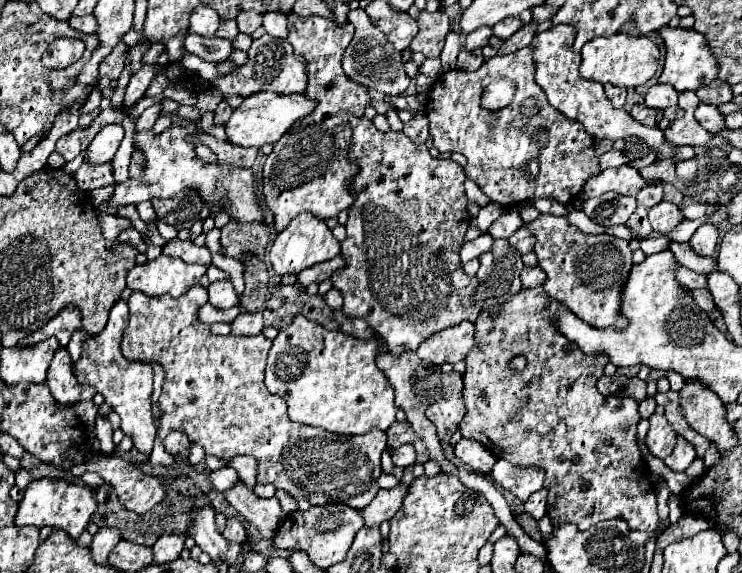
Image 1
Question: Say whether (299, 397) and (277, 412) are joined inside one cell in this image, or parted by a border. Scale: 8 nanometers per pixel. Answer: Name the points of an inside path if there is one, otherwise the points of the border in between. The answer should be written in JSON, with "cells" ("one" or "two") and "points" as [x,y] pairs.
{"cells":"two","points":[[269,352],[264,384],[273,395],[278,395],[287,402],[289,419],[303,425],[320,427],[325,429],[325,431],[339,435]]}

